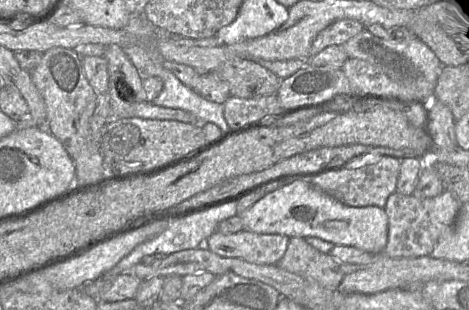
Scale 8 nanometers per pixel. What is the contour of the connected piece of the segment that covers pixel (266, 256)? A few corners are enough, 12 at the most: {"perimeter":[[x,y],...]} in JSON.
{"perimeter":[[215,231],[203,246],[223,258],[276,265],[289,241],[279,234]]}

